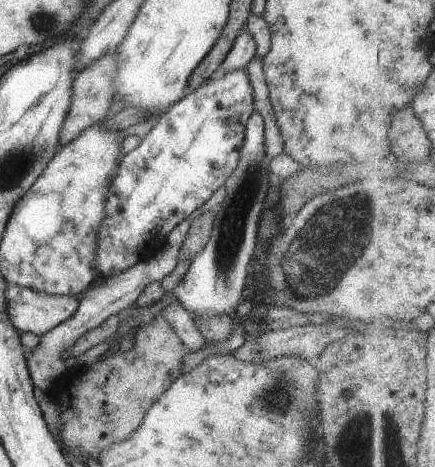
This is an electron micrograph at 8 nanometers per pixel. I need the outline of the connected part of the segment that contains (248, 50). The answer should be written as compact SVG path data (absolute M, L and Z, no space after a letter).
M243 29L238 38L234 41L233 47L222 61L222 64L212 72L209 80L218 80L221 76L226 76L228 72L245 68L252 62L257 50L257 44L252 38L250 31Z

